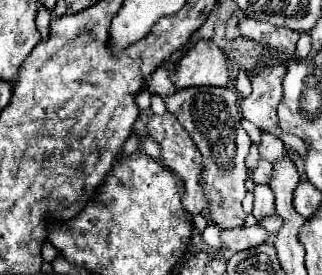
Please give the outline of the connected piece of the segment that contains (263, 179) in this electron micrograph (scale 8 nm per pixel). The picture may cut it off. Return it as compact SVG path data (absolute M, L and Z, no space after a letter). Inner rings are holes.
M259 160L259 166L253 172L253 182L255 184L271 184L271 176L273 176L273 166L265 160Z

